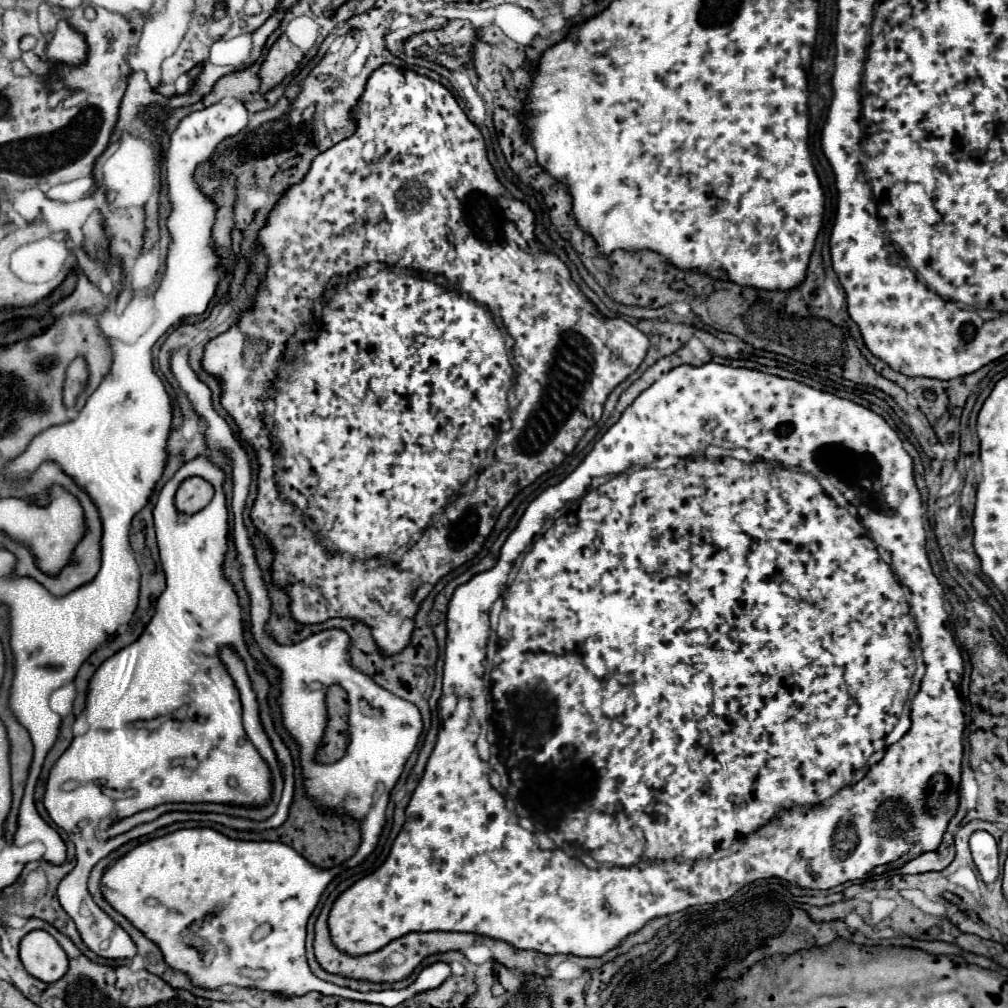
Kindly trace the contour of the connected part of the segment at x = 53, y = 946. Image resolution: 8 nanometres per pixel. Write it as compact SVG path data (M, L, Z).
M30 931L22 939L20 959L26 971L44 983L54 983L68 971L68 957L64 949L46 931Z

